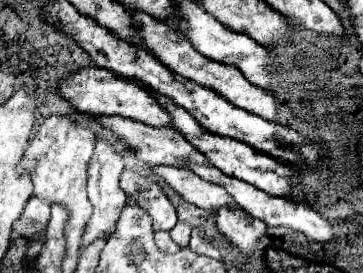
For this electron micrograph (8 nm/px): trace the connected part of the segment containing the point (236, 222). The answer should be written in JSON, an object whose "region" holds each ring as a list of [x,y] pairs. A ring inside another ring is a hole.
{"region":[[[221,208],[221,212],[213,214],[219,232],[247,256],[253,252],[257,240],[267,232],[267,226],[261,220],[249,216],[241,208],[233,208],[233,212],[229,212],[229,208]]]}

